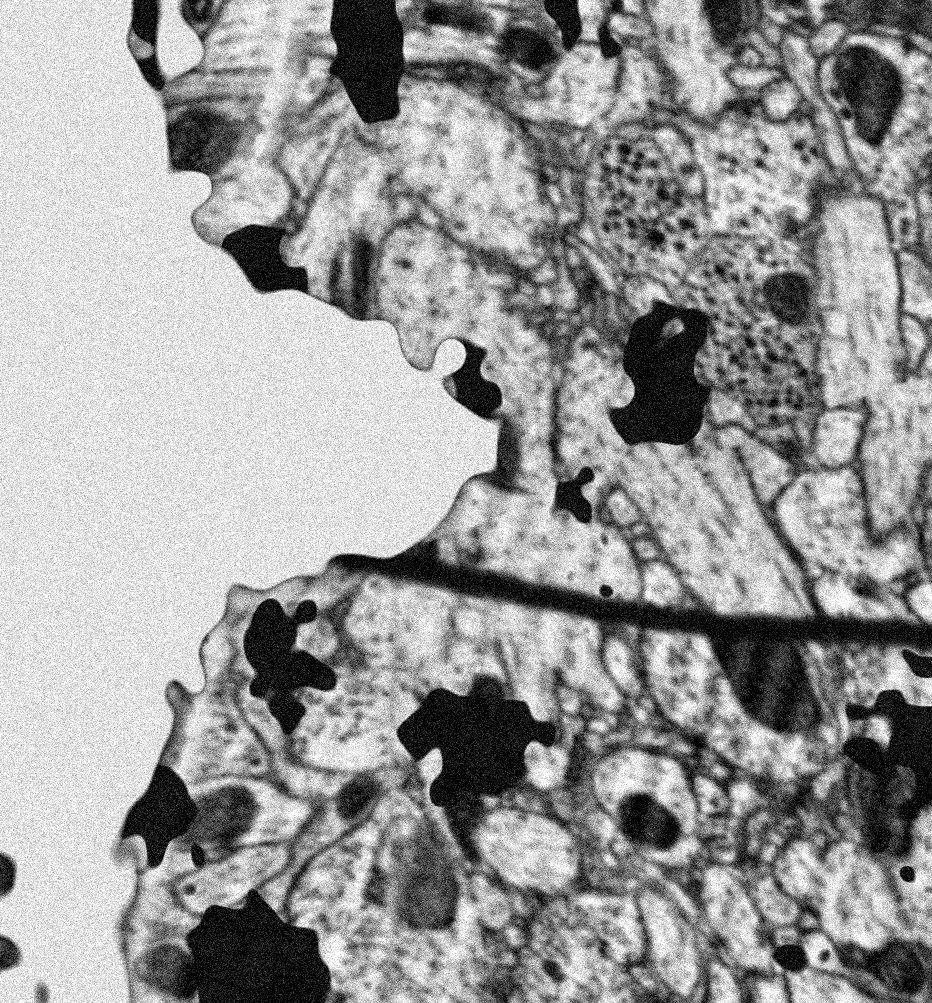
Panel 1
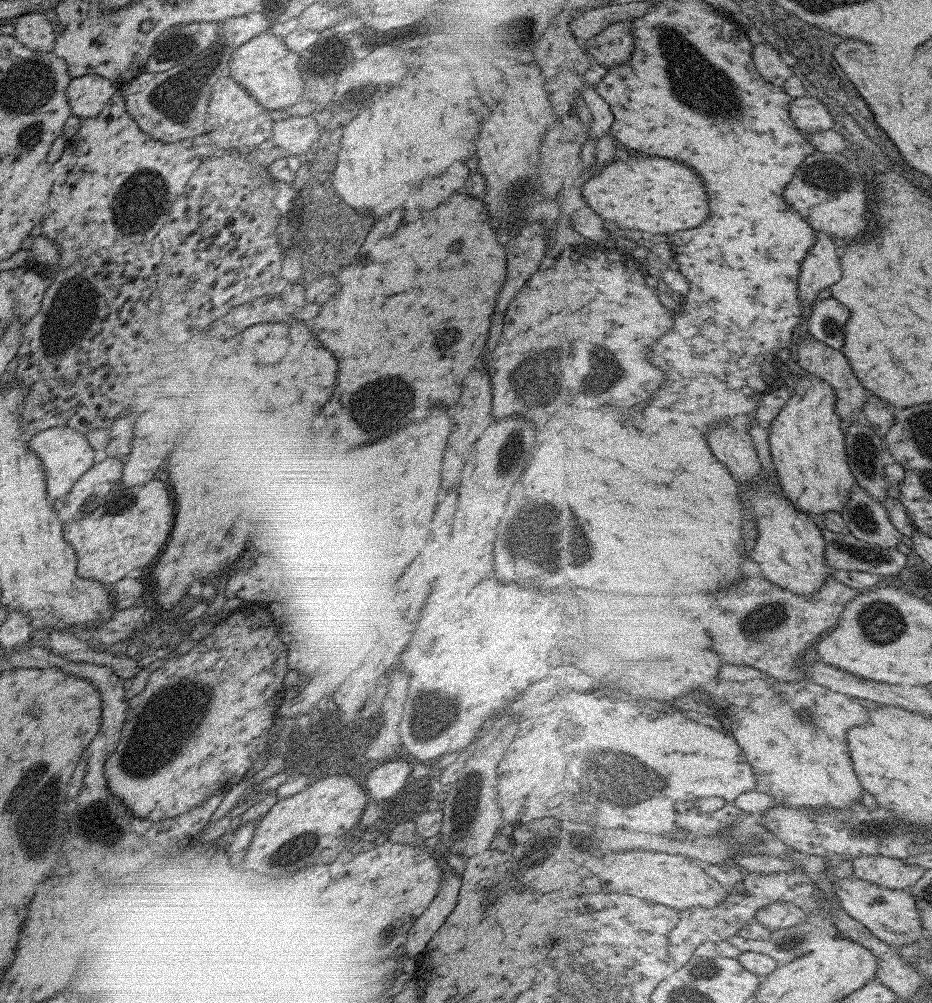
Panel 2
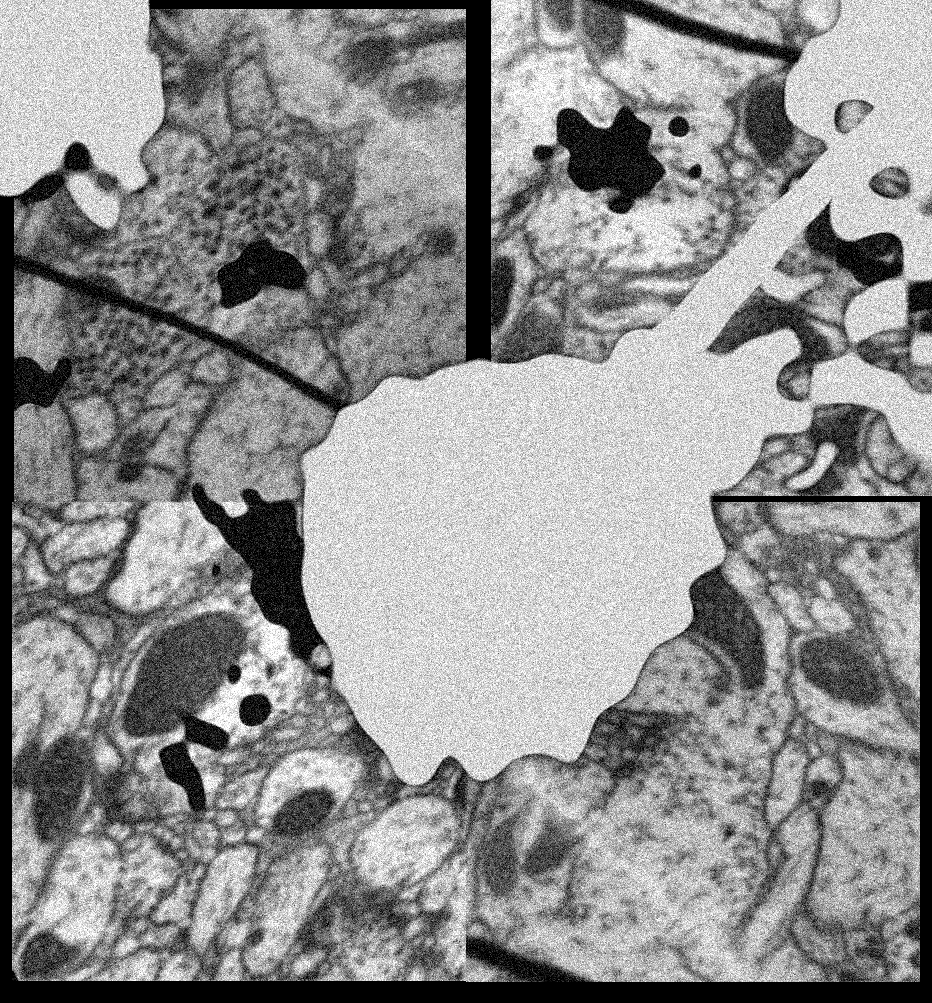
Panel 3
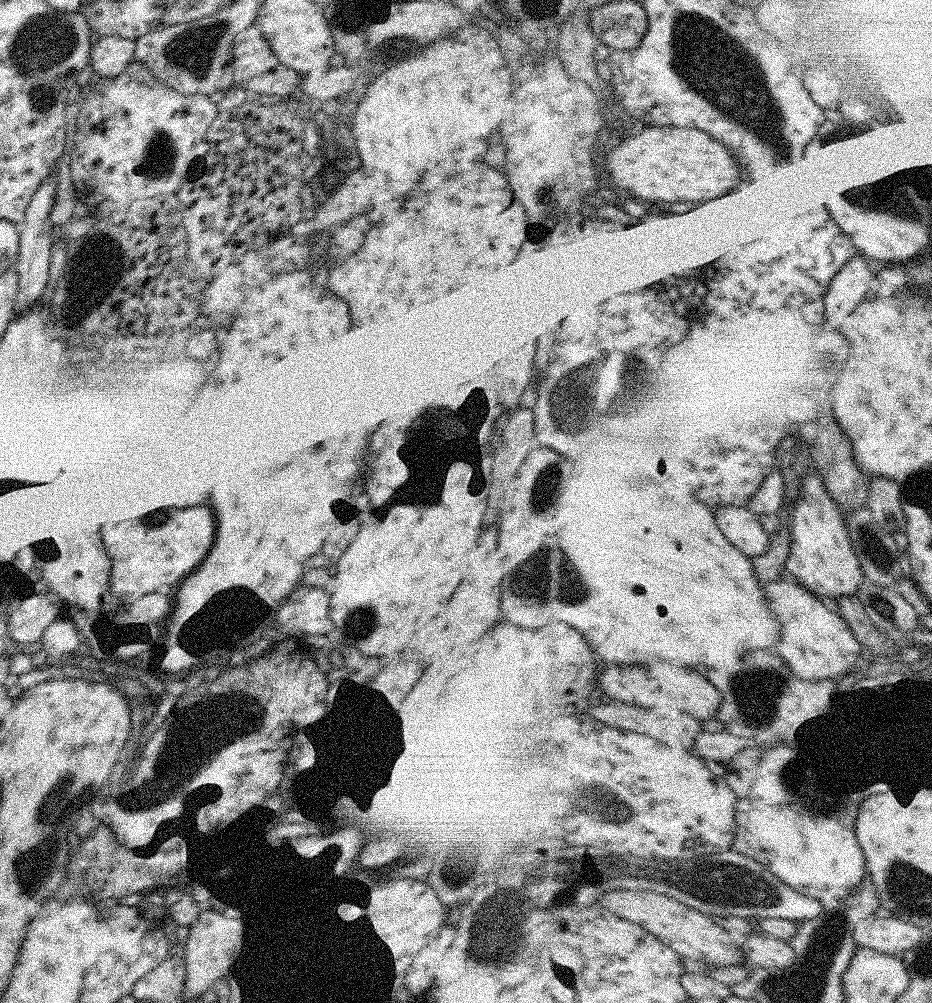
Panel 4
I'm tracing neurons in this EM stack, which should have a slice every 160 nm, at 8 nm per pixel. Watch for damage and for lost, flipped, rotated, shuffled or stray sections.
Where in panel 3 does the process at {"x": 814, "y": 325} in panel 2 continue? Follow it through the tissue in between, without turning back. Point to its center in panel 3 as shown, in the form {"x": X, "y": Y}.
{"x": 823, "y": 774}

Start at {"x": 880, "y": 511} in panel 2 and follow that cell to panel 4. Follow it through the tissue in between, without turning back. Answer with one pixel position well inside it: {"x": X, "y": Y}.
{"x": 888, "y": 610}

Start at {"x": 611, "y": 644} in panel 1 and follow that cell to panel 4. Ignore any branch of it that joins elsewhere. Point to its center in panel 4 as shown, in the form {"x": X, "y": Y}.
{"x": 305, "y": 759}

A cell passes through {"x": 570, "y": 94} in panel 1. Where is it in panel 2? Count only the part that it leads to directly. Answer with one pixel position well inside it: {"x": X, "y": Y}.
{"x": 262, "y": 67}

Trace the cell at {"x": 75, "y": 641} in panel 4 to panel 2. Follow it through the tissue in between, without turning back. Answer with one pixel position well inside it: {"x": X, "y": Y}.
{"x": 15, "y": 629}

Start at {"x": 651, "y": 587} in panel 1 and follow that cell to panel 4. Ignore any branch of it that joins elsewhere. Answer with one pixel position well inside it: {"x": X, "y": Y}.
{"x": 303, "y": 614}

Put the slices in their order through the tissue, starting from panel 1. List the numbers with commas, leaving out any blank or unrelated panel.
1, 3, 4, 2

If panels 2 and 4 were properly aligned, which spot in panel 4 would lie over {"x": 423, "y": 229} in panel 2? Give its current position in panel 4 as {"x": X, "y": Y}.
{"x": 430, "y": 186}

